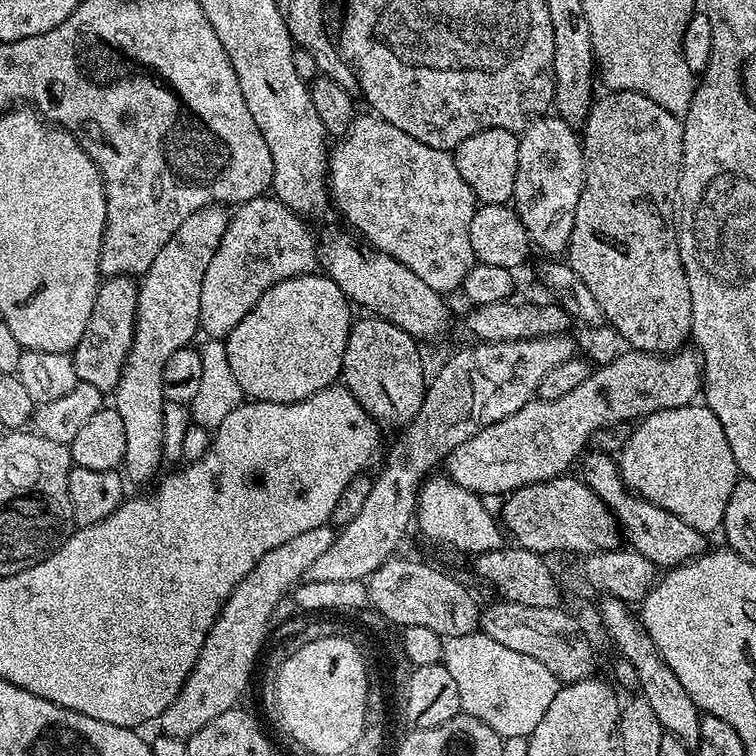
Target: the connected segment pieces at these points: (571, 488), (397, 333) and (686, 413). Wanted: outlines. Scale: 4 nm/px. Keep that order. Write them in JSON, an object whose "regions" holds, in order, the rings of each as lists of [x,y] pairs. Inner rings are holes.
{"regions":[[[[572,475],[556,476],[540,484],[527,484],[503,497],[502,524],[507,535],[509,532],[519,547],[541,554],[591,554],[610,552],[621,547],[622,529],[616,515],[579,475]]],[[[371,314],[363,318],[365,320],[357,319],[353,323],[350,334],[346,338],[346,354],[342,358],[343,387],[347,388],[350,394],[354,394],[362,410],[366,410],[366,414],[371,416],[377,424],[385,429],[403,429],[418,414],[424,401],[426,375],[424,376],[424,364],[420,361],[421,345],[416,337],[394,326],[394,322],[381,320],[379,316]]],[[[689,406],[675,409],[674,414],[653,414],[643,417],[642,422],[635,425],[636,432],[628,436],[624,449],[618,455],[620,473],[625,485],[636,495],[654,502],[654,506],[662,506],[662,510],[670,510],[678,518],[686,522],[686,526],[699,528],[701,532],[711,533],[711,528],[718,524],[718,500],[716,504],[716,488],[724,488],[727,493],[734,490],[734,454],[730,452],[730,442],[724,440],[722,422],[716,421],[714,414],[706,406]]]]}

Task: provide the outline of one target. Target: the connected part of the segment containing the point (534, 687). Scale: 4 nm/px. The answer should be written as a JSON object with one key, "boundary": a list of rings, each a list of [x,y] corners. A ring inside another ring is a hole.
{"boundary":[[[477,630],[465,636],[450,636],[444,640],[443,664],[458,686],[461,709],[467,715],[481,720],[501,738],[532,735],[534,726],[542,722],[542,714],[550,710],[558,691],[558,681],[542,662],[506,650],[494,638]]]}

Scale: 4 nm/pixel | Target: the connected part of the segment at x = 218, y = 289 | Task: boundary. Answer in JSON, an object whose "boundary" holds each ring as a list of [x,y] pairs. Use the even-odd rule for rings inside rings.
{"boundary":[[[272,194],[256,196],[229,215],[226,234],[206,266],[206,278],[202,278],[200,332],[205,337],[228,337],[266,290],[317,267],[318,240],[303,223],[307,224]]]}

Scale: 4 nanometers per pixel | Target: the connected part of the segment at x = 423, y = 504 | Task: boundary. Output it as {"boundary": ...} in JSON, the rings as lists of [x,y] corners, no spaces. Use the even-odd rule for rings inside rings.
{"boundary":[[[432,474],[420,485],[416,505],[415,523],[420,532],[432,544],[449,544],[471,554],[489,552],[501,547],[502,528],[497,517],[486,510],[483,499],[474,492],[467,492],[447,475]]]}

